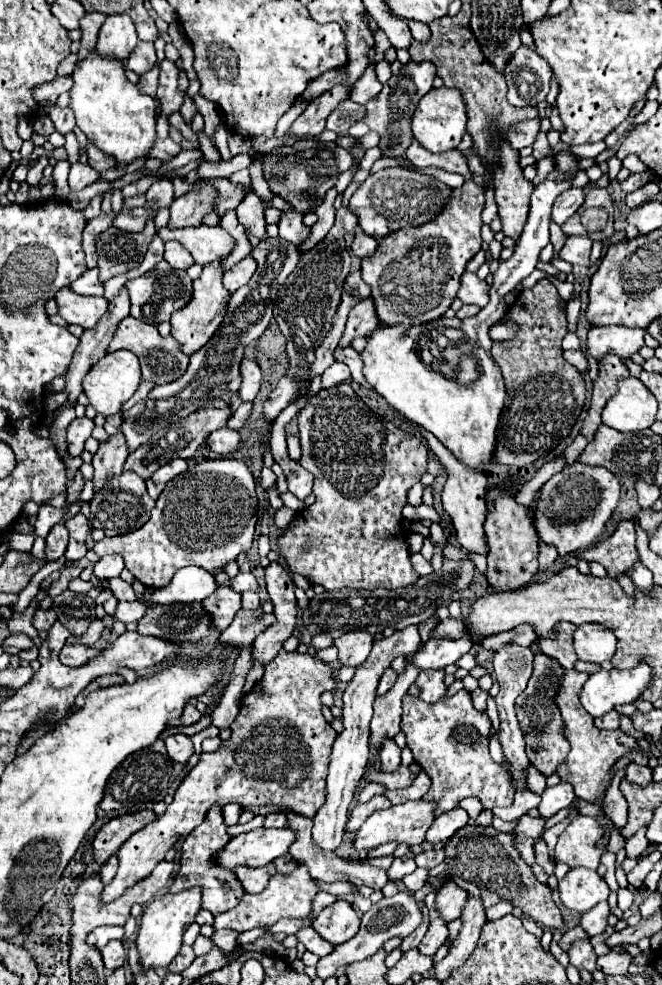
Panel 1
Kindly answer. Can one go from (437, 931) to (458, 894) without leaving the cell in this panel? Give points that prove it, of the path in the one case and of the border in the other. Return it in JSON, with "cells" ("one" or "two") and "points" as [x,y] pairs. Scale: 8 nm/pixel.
{"cells":"two","points":[[436,894],[436,907],[439,910],[439,915],[441,917],[444,917],[449,922]]}

